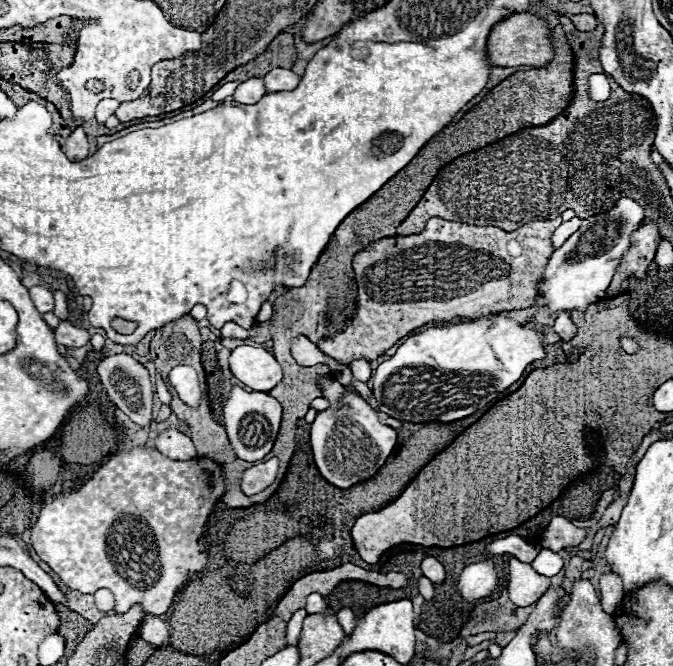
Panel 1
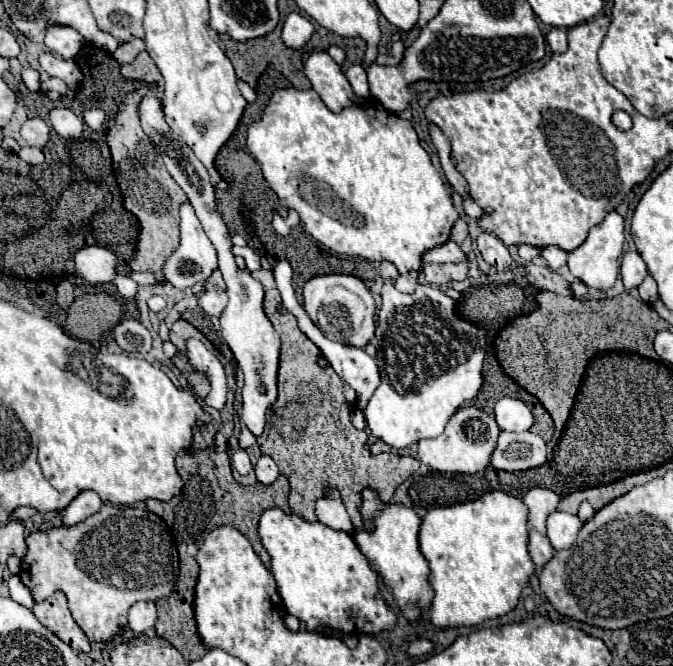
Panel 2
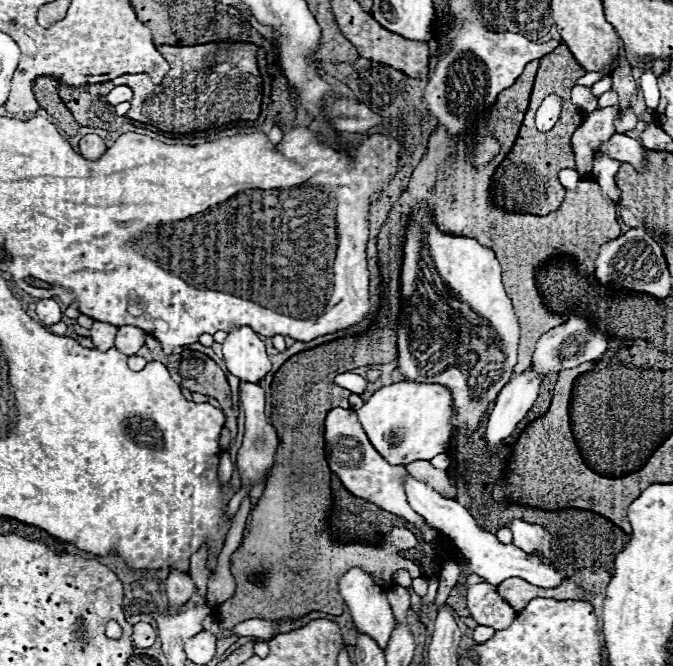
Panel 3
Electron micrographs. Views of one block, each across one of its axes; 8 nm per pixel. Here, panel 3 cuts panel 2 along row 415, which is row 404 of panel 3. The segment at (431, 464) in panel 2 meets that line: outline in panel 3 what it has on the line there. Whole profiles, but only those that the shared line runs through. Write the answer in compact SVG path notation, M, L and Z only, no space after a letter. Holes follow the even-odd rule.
M420 208L410 216L404 264L402 264L402 312L398 326L398 368L408 380L446 384L454 400L454 432L464 426L474 432L502 386L510 380L516 366L516 348L520 324L500 282L500 264L490 248L480 246L474 238L444 234L436 228L432 210Z

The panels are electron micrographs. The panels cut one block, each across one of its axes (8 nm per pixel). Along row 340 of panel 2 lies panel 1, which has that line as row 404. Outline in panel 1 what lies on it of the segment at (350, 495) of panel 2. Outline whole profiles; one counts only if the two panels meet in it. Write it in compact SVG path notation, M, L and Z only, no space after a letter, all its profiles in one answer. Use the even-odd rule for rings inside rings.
M556 26L552 30L552 48L554 48L554 58L548 66L544 68L534 68L528 72L516 72L512 76L508 76L506 80L502 80L498 86L494 86L468 114L464 114L456 124L446 126L442 132L438 132L420 152L418 156L406 166L402 168L402 172L398 172L398 176L394 176L394 180L388 180L370 200L366 200L366 204L360 204L354 212L350 212L350 216L338 226L336 234L332 236L332 242L328 244L328 248L322 252L318 264L312 268L308 282L302 288L286 288L282 296L276 298L274 302L274 316L272 316L272 326L270 326L270 334L272 334L272 352L276 356L276 360L280 362L280 366L284 368L284 378L278 386L274 386L268 394L274 396L280 404L284 404L282 408L282 428L280 434L276 438L276 444L272 448L272 452L264 458L280 458L280 470L278 470L278 478L272 486L268 486L264 492L254 494L254 496L246 496L246 494L224 494L220 498L220 502L228 504L230 508L248 508L252 504L260 504L264 500L268 500L272 496L272 492L280 486L288 462L292 458L294 452L294 432L296 432L296 420L304 418L304 414L310 410L312 400L322 396L322 390L318 390L318 386L310 386L316 384L322 376L330 376L332 370L326 364L318 364L314 368L302 368L298 366L298 362L292 358L292 338L296 336L306 336L310 338L314 344L318 344L322 338L330 338L338 332L344 330L344 326L322 326L322 324L346 324L352 320L352 316L356 314L356 294L348 294L356 290L354 284L354 270L352 270L352 258L362 252L368 244L380 240L380 238L388 238L388 236L396 236L396 228L398 224L402 224L406 220L406 216L414 210L414 206L420 202L420 198L424 196L426 188L432 184L434 176L438 174L440 168L444 168L446 164L450 164L452 160L456 160L462 154L480 150L504 136L510 136L522 128L530 128L530 126L544 126L550 120L554 120L572 100L572 66L574 66L574 56L572 50L566 42L564 30L562 26Z

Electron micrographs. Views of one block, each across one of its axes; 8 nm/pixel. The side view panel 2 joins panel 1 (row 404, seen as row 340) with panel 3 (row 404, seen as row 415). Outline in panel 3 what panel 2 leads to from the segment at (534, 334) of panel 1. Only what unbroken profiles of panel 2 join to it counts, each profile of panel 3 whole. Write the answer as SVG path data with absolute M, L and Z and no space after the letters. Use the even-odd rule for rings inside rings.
M410 380L392 382L376 390L356 414L372 446L390 464L406 466L414 460L432 460L436 454L446 452L454 416L452 394L442 384L420 384Z

